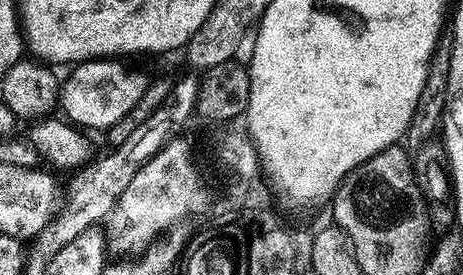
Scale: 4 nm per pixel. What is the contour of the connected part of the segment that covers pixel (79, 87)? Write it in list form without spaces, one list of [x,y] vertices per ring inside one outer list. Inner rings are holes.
[[[96,58],[84,60],[70,69],[67,81],[64,84],[62,81],[58,89],[57,104],[63,107],[62,115],[75,128],[112,128],[114,124],[121,122],[121,118],[125,118],[125,114],[129,114],[129,110],[133,110],[133,106],[137,106],[141,94],[145,94],[149,76],[119,63],[123,62],[115,58]]]

